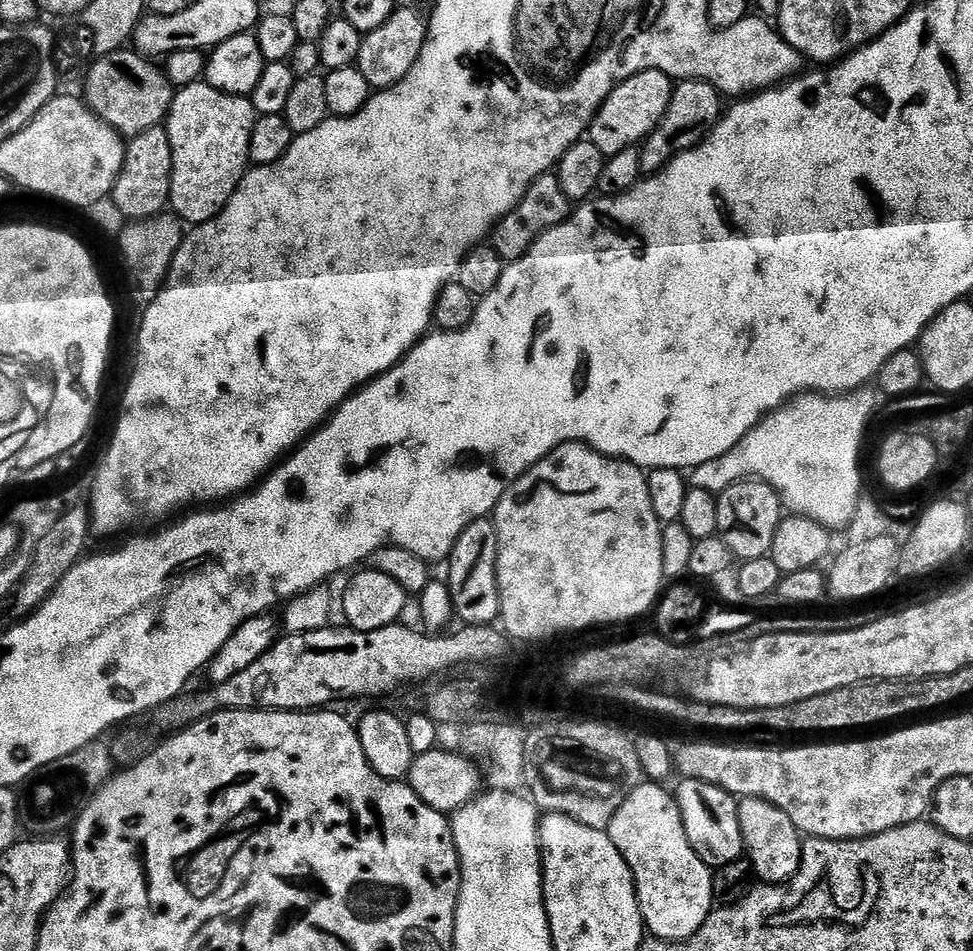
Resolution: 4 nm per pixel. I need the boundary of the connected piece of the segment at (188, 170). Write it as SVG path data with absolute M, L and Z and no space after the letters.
M206 82L183 85L172 97L172 108L166 117L166 127L172 151L172 185L170 208L185 225L204 224L228 205L238 190L244 173L250 167L251 135L258 119L256 107L246 96L226 94Z

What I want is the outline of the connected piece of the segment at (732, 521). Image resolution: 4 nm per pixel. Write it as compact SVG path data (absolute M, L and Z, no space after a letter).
M741 480L739 484L731 484L728 489L719 493L718 506L718 535L730 546L733 557L737 561L767 557L772 551L774 530L778 530L782 519L780 495L763 480Z

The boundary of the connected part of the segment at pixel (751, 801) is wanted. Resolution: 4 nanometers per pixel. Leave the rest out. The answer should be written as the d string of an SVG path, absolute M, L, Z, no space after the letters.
M753 796L743 797L739 801L738 822L742 830L746 859L752 865L752 871L761 881L770 884L783 884L798 870L802 858L802 834L790 822L790 818L778 806Z

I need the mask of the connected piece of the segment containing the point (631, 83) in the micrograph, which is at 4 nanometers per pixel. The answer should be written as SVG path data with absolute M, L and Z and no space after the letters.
M658 70L640 72L615 88L597 107L596 117L590 125L590 139L607 158L627 148L637 147L651 136L660 124L672 101L674 81L671 76Z

